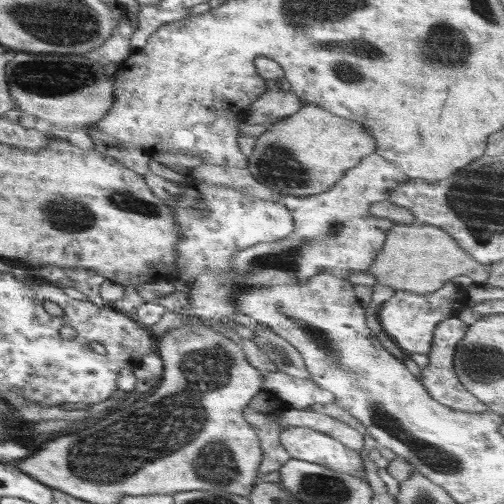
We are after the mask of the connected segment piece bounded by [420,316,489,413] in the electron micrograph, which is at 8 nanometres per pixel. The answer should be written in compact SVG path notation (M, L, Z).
M457 316L448 318L448 320L439 322L436 325L431 350L427 354L429 364L426 367L421 367L422 379L420 379L420 382L430 396L443 406L465 413L483 413L489 411L488 406L478 401L468 390L463 388L453 366L456 345L464 338L468 326L468 324L460 322L460 318Z

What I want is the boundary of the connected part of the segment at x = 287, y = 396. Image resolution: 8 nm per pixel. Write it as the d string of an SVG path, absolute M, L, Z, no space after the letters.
M278 371L263 378L262 391L272 393L294 409L336 403L332 392L316 385L312 380L296 378Z

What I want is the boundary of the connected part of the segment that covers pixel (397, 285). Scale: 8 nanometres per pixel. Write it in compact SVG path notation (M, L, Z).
M415 222L412 225L395 224L388 230L384 246L368 271L375 276L378 284L394 290L426 294L438 290L456 276L469 276L474 283L486 284L491 265L478 262L440 227Z

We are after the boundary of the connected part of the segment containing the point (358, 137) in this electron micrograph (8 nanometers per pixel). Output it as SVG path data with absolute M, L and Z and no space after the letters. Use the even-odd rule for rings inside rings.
M304 104L298 112L291 114L267 126L259 137L248 156L247 168L256 178L256 182L269 186L280 194L292 194L296 197L312 196L323 193L334 186L343 176L356 166L362 158L376 151L376 140L368 136L364 126L332 114L329 110L318 105Z

